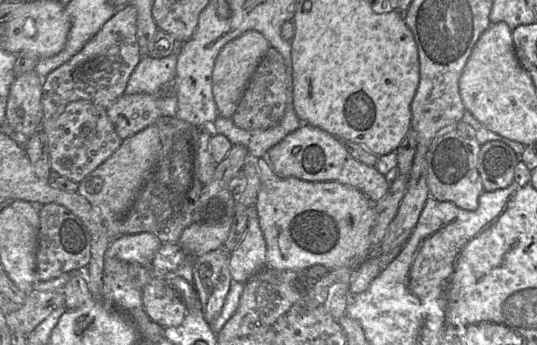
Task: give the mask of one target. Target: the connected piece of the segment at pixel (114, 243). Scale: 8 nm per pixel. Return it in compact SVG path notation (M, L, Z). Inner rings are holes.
M152 233L125 234L110 241L106 257L150 266L163 243Z

